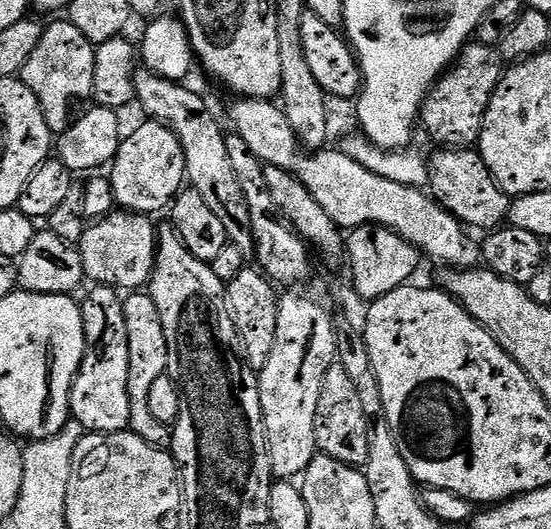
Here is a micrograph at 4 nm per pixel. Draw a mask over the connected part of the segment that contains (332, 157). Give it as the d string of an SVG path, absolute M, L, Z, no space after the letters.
M238 97L230 105L230 121L234 124L233 132L238 134L240 139L244 139L248 151L255 156L255 159L260 161L263 166L280 167L298 177L300 183L304 183L304 187L308 187L308 191L312 191L312 195L324 207L324 211L328 211L328 215L332 215L332 219L340 229L349 231L349 229L358 229L361 225L391 229L393 233L399 233L409 245L413 245L425 256L427 253L432 260L443 261L446 265L455 265L458 269L472 268L471 270L473 270L481 262L481 244L477 240L474 242L469 237L471 234L468 232L467 226L456 220L447 209L442 208L429 192L413 189L404 183L392 183L392 179L380 179L380 175L372 175L372 171L368 171L368 167L360 167L360 163L356 163L356 159L348 159L348 155L338 147L304 151L304 145L299 140L285 108L281 104L261 97Z

